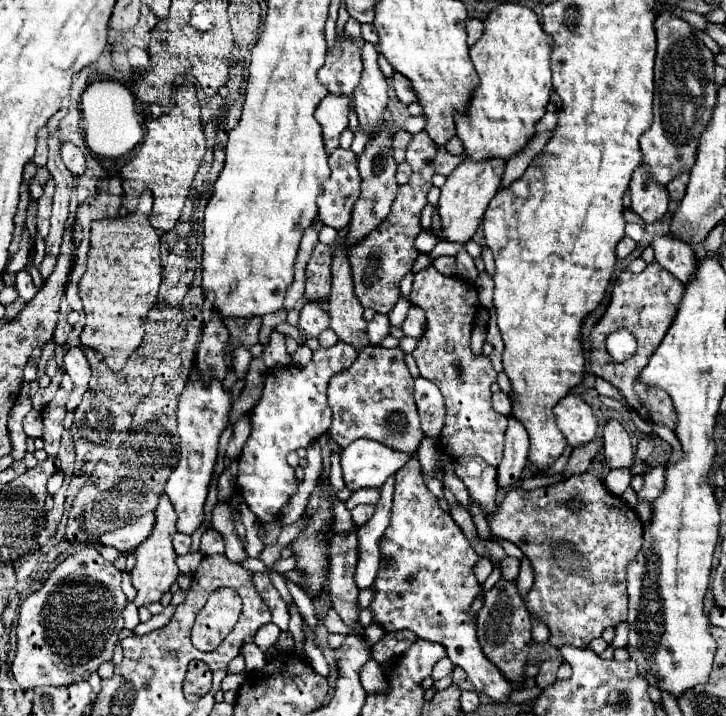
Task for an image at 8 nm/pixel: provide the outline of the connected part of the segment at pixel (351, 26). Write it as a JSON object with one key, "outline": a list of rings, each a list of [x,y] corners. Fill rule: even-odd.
{"outline":[[[348,18],[346,26],[344,26],[344,36],[350,38],[350,40],[360,40],[362,34],[360,34],[360,22],[354,20],[354,18]]]}

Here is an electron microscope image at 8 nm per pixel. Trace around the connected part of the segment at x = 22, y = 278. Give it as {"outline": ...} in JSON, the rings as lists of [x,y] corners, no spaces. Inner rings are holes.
{"outline":[[[20,270],[20,272],[16,274],[16,290],[18,290],[20,298],[26,300],[26,302],[30,302],[30,300],[34,298],[36,288],[34,288],[32,278],[30,278],[30,274],[28,274],[26,270]]]}

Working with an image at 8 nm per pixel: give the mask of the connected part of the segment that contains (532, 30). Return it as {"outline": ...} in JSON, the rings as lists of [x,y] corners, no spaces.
{"outline":[[[504,2],[496,10],[492,10],[484,20],[484,32],[482,38],[470,48],[470,58],[476,66],[480,84],[474,88],[474,96],[470,98],[470,108],[466,110],[466,116],[456,116],[456,134],[462,138],[466,154],[470,158],[488,158],[498,156],[508,160],[512,154],[516,154],[532,136],[534,136],[534,124],[544,116],[544,108],[550,100],[552,82],[550,82],[550,36],[544,32],[542,24],[538,22],[538,16],[522,6]]]}

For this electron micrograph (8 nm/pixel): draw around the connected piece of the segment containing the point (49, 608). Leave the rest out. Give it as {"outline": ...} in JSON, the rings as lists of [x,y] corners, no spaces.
{"outline":[[[82,548],[66,556],[42,588],[22,602],[16,626],[16,656],[10,670],[24,690],[88,680],[102,662],[112,660],[114,644],[124,628],[122,612],[128,604],[120,580],[122,570],[98,550]]]}

